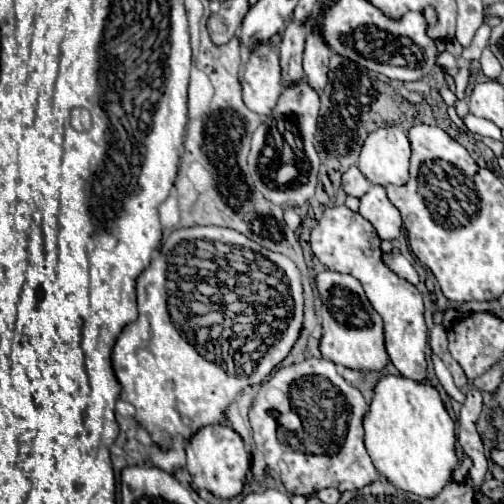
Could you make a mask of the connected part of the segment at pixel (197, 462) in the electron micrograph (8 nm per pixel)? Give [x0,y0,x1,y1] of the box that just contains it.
[187,425,251,499]

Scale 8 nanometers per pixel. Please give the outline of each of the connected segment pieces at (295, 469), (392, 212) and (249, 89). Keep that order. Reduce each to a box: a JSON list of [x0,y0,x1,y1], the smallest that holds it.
[[249,359,379,495],[359,185,401,241],[243,45,283,117]]

